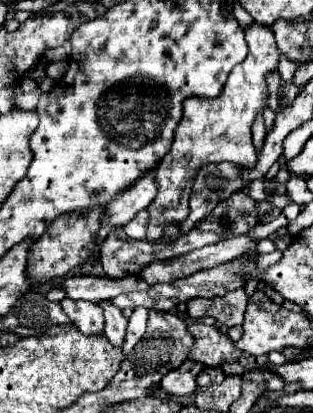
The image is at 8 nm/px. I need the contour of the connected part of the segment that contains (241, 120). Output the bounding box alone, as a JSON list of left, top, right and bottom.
[147,24,279,242]

